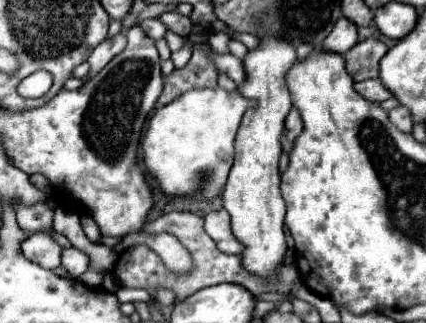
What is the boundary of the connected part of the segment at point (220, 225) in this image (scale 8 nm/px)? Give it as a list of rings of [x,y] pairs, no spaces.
[[[224,209],[210,211],[206,217],[206,233],[216,241],[218,249],[228,255],[238,255],[242,251],[242,245],[234,241],[234,235],[230,233],[230,215]]]

